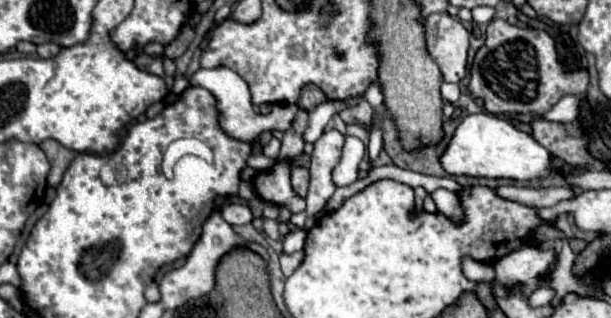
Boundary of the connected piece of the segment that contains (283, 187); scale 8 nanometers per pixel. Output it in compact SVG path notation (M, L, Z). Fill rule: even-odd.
M286 160L276 162L270 170L260 172L254 178L254 186L256 194L266 202L286 206L292 212L302 212L306 208L306 202L302 198L296 198L290 186L290 166Z

